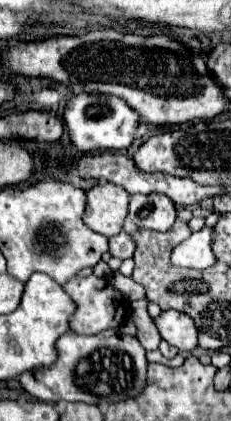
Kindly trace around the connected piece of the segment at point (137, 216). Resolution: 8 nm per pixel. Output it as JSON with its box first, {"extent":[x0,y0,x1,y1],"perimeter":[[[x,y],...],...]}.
{"extent":[129,195,175,231],"perimeter":[[[131,195],[129,217],[141,229],[167,231],[175,223],[175,203],[167,195]]]}

